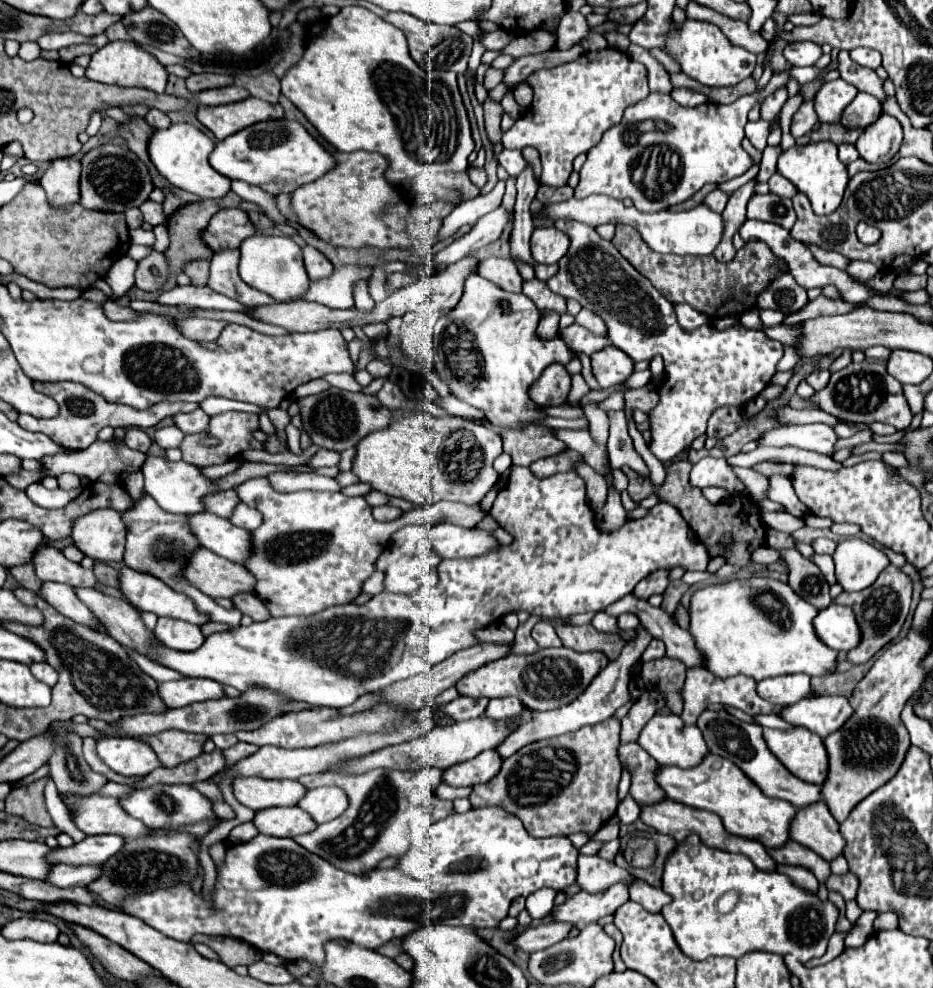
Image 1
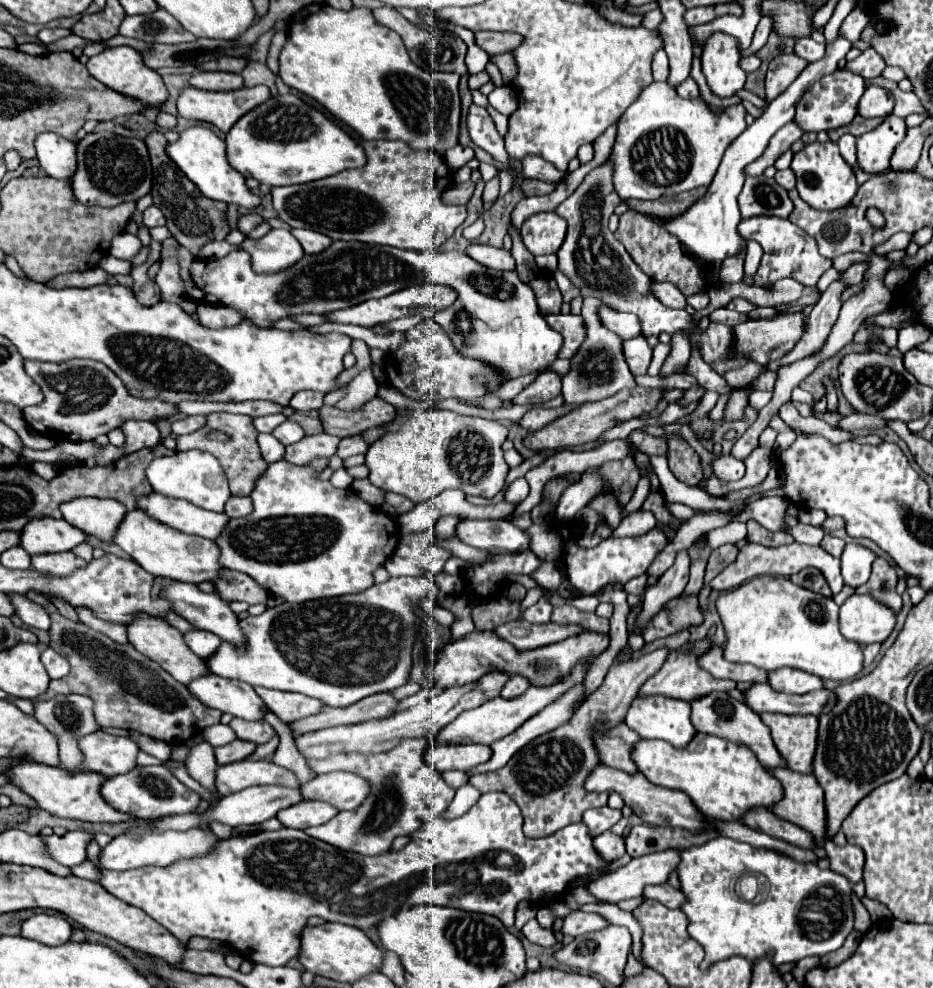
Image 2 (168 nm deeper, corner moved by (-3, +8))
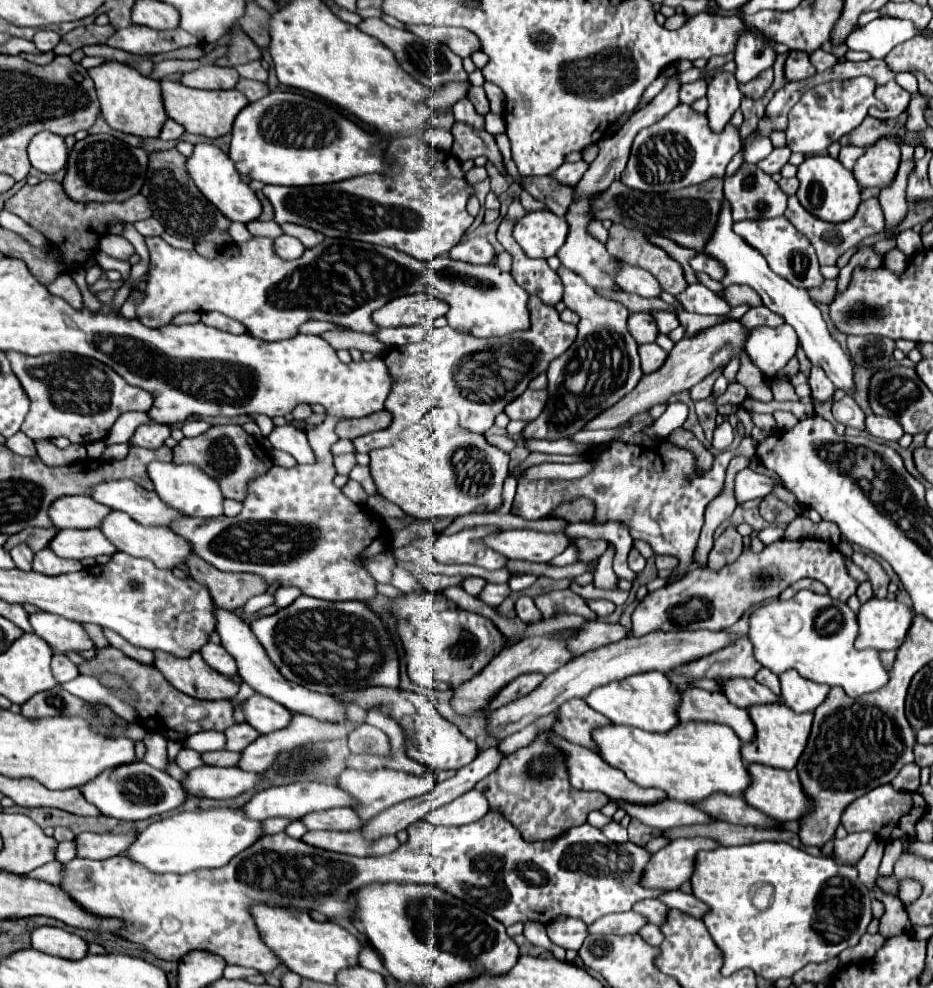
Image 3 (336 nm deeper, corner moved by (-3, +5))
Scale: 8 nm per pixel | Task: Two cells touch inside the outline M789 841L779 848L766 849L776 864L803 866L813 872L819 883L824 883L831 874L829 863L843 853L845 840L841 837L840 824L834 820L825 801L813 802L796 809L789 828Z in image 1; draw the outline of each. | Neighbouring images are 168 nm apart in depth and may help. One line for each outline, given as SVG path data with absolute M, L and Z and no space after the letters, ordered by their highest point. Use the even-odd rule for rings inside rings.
M825 801L796 809L789 828L789 838L813 850L829 863L845 849L840 824L834 820Z
M790 840L779 848L766 849L767 853L776 864L788 864L792 866L803 866L813 872L819 883L824 883L831 874L829 862L816 852Z

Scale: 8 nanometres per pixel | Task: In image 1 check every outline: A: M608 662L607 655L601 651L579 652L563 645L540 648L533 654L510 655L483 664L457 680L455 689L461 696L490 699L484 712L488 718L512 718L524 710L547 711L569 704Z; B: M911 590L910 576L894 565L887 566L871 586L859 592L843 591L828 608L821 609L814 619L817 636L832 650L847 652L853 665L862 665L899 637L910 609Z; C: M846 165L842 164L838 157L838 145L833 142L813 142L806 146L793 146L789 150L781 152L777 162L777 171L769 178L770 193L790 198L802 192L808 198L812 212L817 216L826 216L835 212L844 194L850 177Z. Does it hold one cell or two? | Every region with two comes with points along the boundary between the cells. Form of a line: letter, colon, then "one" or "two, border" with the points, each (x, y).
A: two, border (490, 699), (514, 695), (525, 709)
B: two, border (834, 600), (839, 604), (847, 604), (853, 610), (859, 625), (860, 641), (848, 653)
C: two, border (776, 172), (778, 171), (786, 177), (798, 190)

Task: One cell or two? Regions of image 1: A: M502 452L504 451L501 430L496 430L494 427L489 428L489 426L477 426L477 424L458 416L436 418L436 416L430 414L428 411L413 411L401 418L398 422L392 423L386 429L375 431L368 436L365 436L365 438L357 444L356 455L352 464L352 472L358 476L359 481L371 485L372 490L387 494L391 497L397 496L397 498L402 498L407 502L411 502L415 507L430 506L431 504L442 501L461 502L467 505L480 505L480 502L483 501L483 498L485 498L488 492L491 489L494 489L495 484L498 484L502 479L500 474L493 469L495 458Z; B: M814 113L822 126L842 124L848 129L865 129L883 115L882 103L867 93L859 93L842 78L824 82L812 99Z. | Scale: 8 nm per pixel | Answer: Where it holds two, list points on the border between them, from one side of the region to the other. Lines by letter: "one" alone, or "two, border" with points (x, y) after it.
A: one
B: two, border (858, 92), (843, 111), (840, 122)

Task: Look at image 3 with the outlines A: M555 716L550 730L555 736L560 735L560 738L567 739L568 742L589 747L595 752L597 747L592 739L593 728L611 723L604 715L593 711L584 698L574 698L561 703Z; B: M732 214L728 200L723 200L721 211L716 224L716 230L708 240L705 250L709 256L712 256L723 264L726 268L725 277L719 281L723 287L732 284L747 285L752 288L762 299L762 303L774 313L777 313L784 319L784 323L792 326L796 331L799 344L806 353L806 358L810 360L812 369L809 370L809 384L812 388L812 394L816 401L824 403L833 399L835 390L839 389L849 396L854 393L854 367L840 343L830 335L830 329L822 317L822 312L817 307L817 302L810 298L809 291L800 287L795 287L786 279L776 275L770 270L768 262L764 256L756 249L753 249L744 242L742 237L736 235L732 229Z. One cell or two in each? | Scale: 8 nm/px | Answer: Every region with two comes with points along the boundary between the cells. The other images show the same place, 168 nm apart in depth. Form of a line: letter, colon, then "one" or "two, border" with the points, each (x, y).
A: one
B: two, border (813, 366), (818, 366), (823, 371), (835, 389)

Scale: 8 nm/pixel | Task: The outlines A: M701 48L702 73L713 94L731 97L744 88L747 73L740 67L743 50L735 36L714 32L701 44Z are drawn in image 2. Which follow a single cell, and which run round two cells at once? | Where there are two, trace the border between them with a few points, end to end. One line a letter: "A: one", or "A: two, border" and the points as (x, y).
A: one

